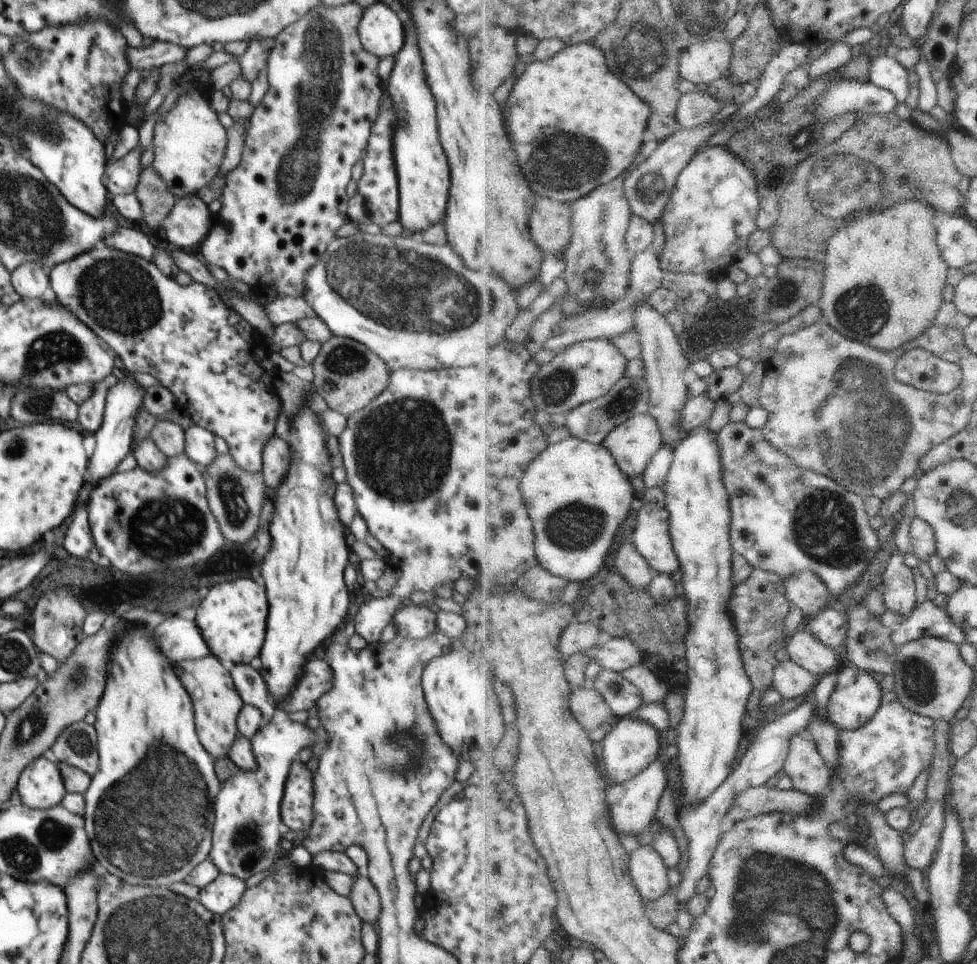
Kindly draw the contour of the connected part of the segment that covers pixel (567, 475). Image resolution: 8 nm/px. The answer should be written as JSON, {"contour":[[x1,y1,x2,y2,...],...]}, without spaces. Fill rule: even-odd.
{"contour":[[572,436,536,458,523,484,532,520,536,520,540,563,569,581,583,584,596,578,636,500,636,488,614,453,606,446]]}

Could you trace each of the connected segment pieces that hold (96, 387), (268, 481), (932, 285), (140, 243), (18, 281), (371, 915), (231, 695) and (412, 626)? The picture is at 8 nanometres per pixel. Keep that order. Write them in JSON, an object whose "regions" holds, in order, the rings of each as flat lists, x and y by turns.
{"regions":[[[105,380,96,381,92,384,90,397,78,405,77,421,84,430,94,434,98,431,98,428,101,428,108,392,109,389]],[[274,434,264,444,262,452,262,469,264,484,272,493,284,479,291,462,289,445]],[[923,199,901,201,884,211,866,210,848,227,838,230,831,239,823,299,823,314,843,336,866,342,866,345,896,351,920,339,934,325,938,308,942,307,942,288,946,284,947,261,936,246,936,228,932,226,934,209]],[[119,228,112,235,103,238,105,246,120,250,125,254,138,256,148,261,153,261,156,244,149,238,150,236,140,231,140,228]],[[28,262,18,266,11,273,11,284,22,298,41,299,48,286,49,276,44,273,40,264]],[[353,876,353,884,349,895,350,903,356,915,364,922,376,925,380,913,378,892,368,876]],[[209,655,202,659,176,663,174,672,191,698,195,730,200,744,216,759,227,757,239,734,236,720,244,704,230,677,228,665,220,662,217,657]],[[404,603,394,616,397,635,410,639,424,639,436,631,436,609,427,604]]]}

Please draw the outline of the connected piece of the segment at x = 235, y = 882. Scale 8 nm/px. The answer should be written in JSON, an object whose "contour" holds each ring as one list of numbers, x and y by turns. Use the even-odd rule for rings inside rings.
{"contour":[[221,873,211,884,200,889,198,901,209,912,222,916,238,905,246,890,244,880]]}

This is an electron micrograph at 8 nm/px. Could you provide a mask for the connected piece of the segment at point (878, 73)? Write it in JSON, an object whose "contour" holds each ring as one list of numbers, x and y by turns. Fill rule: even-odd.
{"contour":[[883,53,877,59,874,57,871,71,871,82,896,94,898,104,905,104,910,96,910,70,897,60]]}

